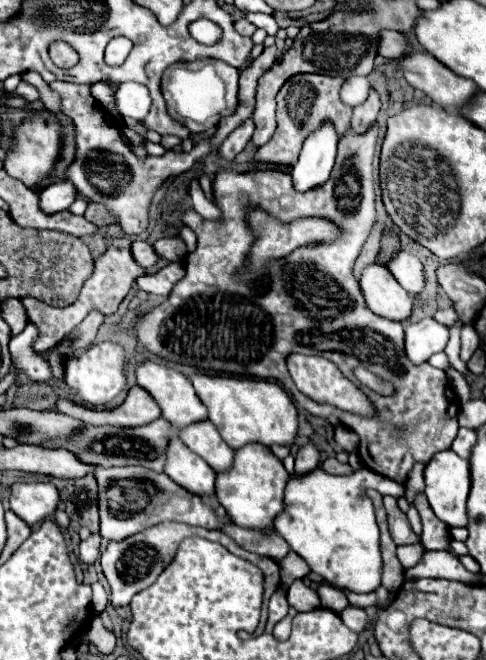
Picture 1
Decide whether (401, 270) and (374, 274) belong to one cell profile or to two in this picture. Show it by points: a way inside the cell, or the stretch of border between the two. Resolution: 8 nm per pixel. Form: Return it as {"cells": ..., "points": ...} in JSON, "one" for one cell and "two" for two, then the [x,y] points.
{"cells":"two","points":[[386,265],[392,276],[398,281],[398,284],[406,292],[414,296]]}

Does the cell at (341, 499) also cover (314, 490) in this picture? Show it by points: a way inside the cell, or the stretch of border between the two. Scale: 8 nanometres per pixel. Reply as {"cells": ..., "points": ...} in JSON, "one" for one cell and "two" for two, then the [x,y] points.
{"cells":"one","points":[[328,489]]}

